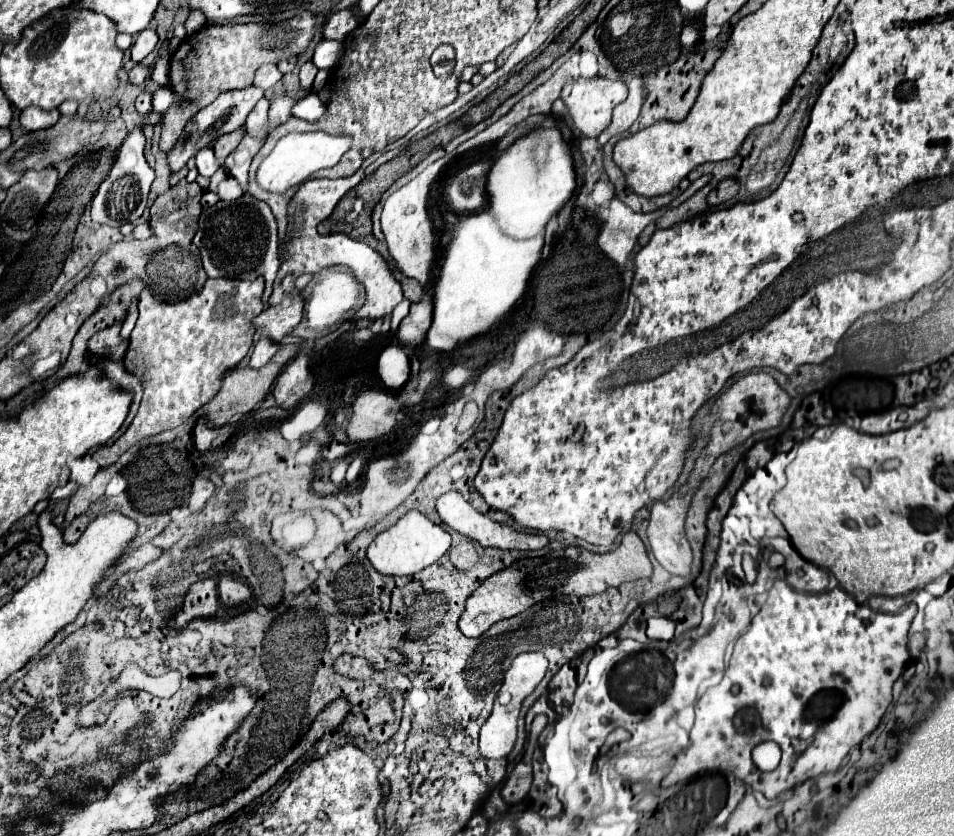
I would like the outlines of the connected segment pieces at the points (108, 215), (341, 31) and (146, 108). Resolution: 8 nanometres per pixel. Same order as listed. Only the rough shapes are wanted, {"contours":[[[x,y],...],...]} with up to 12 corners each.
{"contours":[[[140,128],[126,134],[92,198],[92,220],[136,222],[154,170]],[[350,10],[328,16],[322,36],[342,42],[358,25]],[[148,88],[136,98],[136,110],[146,114],[152,110],[152,94]]]}

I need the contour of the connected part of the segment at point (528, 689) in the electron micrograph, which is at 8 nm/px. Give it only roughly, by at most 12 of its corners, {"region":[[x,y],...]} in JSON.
{"region":[[522,652],[504,676],[480,728],[480,756],[506,758],[516,744],[520,704],[548,660]]}

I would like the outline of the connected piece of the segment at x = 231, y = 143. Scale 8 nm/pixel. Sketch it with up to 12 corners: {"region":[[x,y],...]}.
{"region":[[244,128],[220,136],[214,144],[216,158],[224,162],[244,138]]}

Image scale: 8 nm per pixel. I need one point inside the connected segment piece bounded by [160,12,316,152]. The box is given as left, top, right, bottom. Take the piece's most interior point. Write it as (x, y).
(215, 59)

